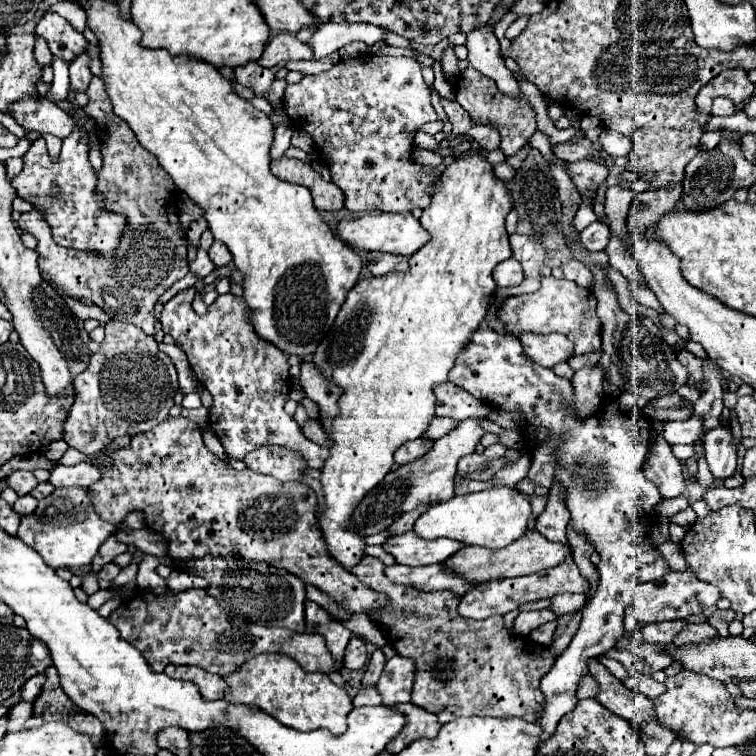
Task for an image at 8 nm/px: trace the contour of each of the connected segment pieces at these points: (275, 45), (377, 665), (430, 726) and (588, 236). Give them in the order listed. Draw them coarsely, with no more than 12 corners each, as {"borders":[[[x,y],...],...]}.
{"borders":[[[278,34],[258,64],[274,68],[284,60],[310,60],[312,50],[294,34]],[[378,650],[372,654],[362,684],[374,686],[382,674],[386,656]],[[394,704],[406,714],[406,726],[388,742],[398,754],[412,740],[434,738],[440,730],[436,714],[414,704]],[[604,222],[590,224],[580,240],[590,252],[606,248],[610,230]]]}

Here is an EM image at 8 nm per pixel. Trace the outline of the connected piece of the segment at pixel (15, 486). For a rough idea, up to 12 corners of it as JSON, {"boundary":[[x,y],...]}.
{"boundary":[[16,470],[8,484],[18,496],[38,486],[34,474]]}

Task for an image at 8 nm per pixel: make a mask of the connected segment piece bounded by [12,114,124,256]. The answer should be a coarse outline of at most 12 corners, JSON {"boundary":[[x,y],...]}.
{"boundary":[[86,128],[52,162],[44,142],[12,180],[58,246],[112,256],[124,232],[104,212]]}

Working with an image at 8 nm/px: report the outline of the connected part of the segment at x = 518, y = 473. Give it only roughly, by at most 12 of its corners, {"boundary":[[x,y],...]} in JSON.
{"boundary":[[530,456],[496,472],[494,480],[512,488],[526,478]]}

